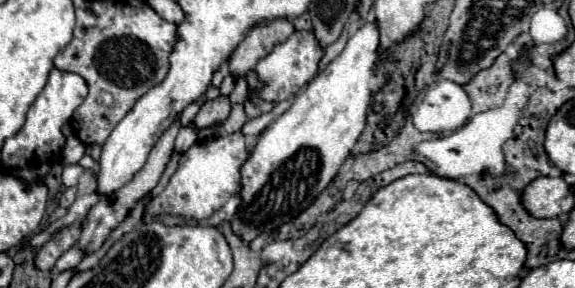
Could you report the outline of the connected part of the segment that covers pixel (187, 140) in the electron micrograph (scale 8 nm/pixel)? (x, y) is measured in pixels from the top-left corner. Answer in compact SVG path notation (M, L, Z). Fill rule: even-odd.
M193 125L181 127L181 129L179 129L179 135L177 135L177 141L175 141L175 151L177 151L177 153L187 151L195 141L197 141L197 131L193 129Z

